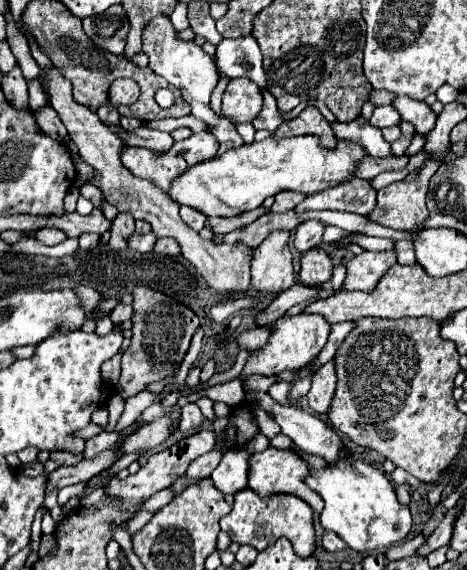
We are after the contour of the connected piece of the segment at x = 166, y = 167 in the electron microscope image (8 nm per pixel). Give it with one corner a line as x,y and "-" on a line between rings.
202,132
202,134
192,134
188,140
174,142
172,150
168,150
166,154
154,154
154,152
148,150
148,148
134,148
134,146
130,146
130,148
126,148
126,152
122,154
122,162
124,162
124,166
126,166
134,176
150,178
152,182
156,182
156,184
166,192
166,188
170,186
170,184
168,184
168,178
174,180
178,174
184,172
184,168
188,170
188,166
192,166
192,164
196,164
196,162
204,162
204,160
214,158
216,152
218,152
218,146
220,146
220,144
218,144
218,140
216,140
212,134

